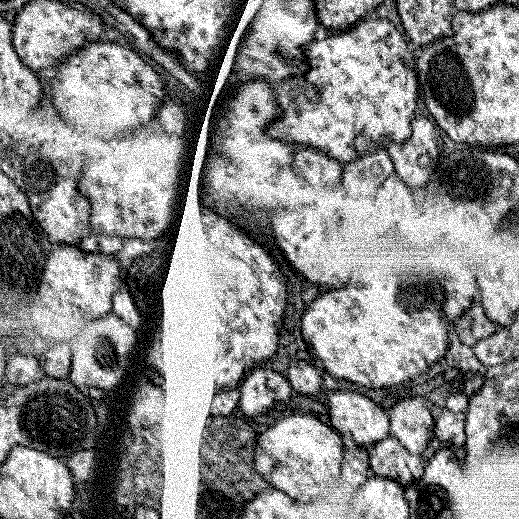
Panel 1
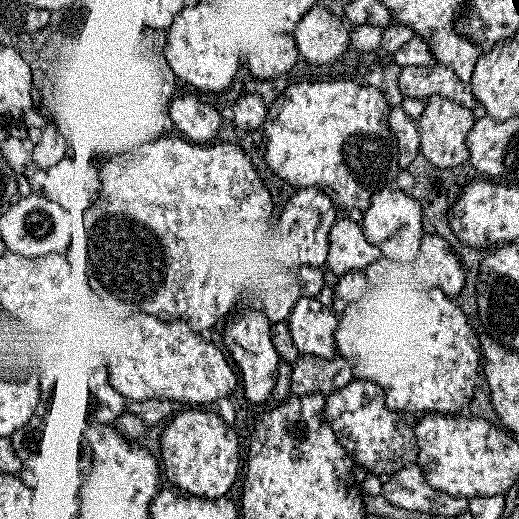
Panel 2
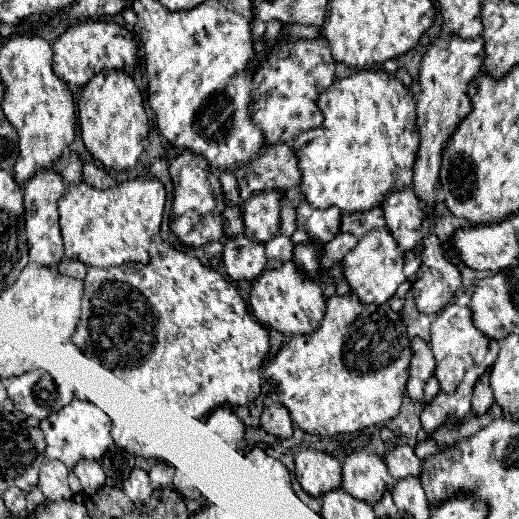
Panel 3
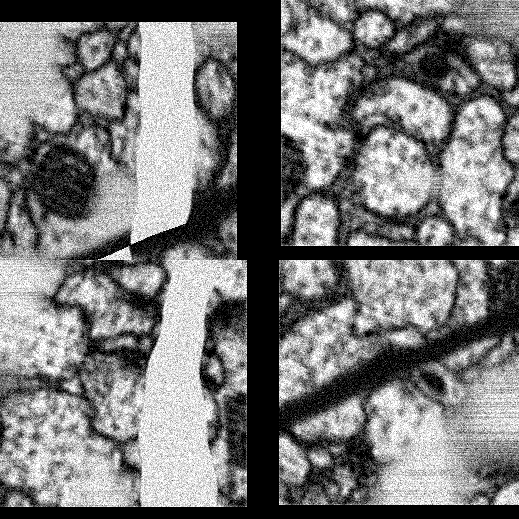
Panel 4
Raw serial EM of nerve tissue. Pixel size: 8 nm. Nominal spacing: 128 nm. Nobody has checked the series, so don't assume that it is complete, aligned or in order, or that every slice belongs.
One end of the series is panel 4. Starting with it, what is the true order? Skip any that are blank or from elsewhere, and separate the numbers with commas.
4, 3, 2, 1

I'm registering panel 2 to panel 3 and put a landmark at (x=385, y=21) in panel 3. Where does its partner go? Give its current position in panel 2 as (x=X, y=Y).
(x=478, y=451)

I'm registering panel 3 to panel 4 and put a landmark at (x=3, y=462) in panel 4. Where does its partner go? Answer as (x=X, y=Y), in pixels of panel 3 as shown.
(x=413, y=159)

